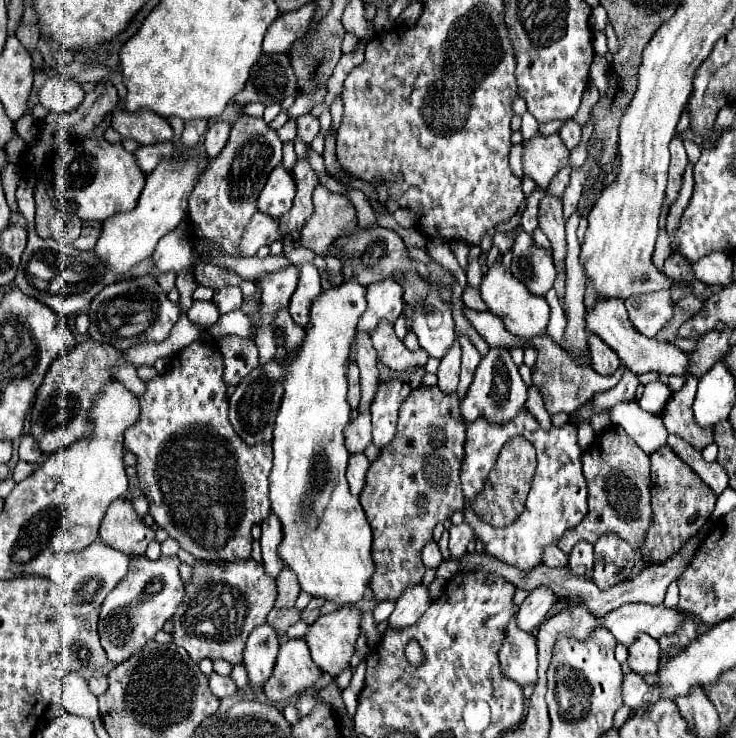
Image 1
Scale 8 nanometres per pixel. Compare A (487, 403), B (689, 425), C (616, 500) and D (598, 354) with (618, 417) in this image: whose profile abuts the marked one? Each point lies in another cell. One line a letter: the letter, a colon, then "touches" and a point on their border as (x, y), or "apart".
A: apart
B: touches (664, 424)
C: touches (631, 438)
D: apart

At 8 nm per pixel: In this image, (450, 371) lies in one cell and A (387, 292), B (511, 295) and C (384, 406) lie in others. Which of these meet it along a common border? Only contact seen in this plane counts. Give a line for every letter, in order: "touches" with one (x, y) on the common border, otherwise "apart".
A: apart
B: apart
C: apart

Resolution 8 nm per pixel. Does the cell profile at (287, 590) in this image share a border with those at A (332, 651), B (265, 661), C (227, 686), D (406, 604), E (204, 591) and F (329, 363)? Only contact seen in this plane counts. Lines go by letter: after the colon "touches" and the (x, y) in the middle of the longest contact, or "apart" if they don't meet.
A: apart
B: apart
C: apart
D: apart
E: touches (276, 592)
F: touches (295, 575)

